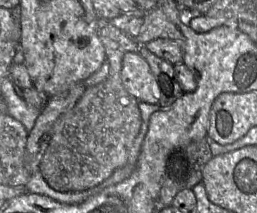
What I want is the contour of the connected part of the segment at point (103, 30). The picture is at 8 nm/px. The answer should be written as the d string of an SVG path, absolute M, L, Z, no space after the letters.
M98 18L96 29L105 49L109 74L101 83L87 87L74 106L57 119L40 163L43 178L59 192L83 191L95 187L116 169L125 166L129 150L141 128L139 101L124 89L120 76L124 54L139 53L141 45L112 25L110 20Z

